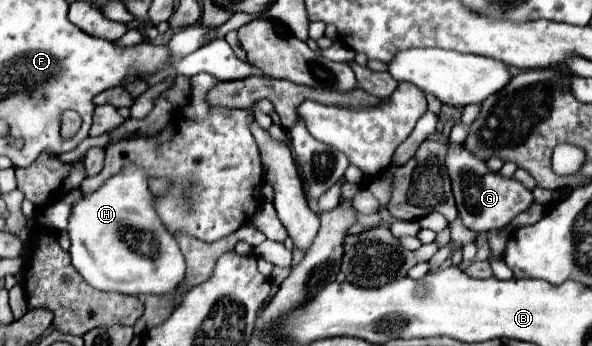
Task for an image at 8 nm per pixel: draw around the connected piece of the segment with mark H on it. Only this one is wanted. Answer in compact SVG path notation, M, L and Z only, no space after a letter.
M129 162L121 168L119 174L109 178L101 188L91 194L83 194L71 208L67 234L71 240L71 258L77 272L97 290L103 292L121 292L121 294L167 294L183 280L185 260L179 250L177 240L167 232L159 220L153 204L153 194L147 186L147 172Z

